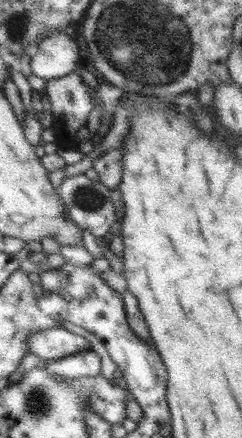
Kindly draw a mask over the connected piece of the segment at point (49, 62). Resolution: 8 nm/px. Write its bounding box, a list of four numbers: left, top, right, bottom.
[31,31,79,81]

